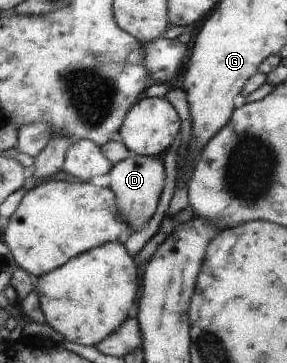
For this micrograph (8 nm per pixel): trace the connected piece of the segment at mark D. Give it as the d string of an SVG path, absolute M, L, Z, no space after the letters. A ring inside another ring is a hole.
M133 154L130 158L113 165L109 178L111 179L109 187L116 195L117 208L122 220L130 224L132 232L140 232L158 210L160 196L164 192L164 182L166 182L164 161L161 157Z

